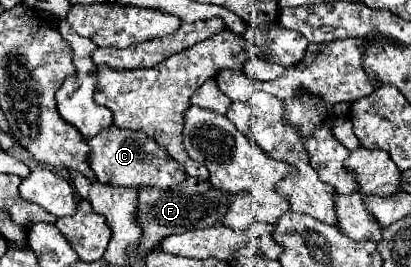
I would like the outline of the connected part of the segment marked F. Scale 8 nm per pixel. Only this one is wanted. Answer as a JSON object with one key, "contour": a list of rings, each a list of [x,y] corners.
{"contour":[[[187,177],[181,185],[177,185],[171,191],[165,189],[153,189],[153,187],[141,187],[139,189],[139,209],[137,209],[137,221],[143,227],[143,249],[151,249],[153,245],[159,245],[165,237],[171,233],[183,233],[189,229],[205,229],[211,225],[219,225],[223,215],[227,211],[227,191],[215,189],[209,181]]]}

